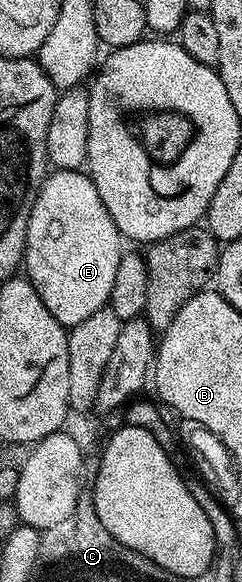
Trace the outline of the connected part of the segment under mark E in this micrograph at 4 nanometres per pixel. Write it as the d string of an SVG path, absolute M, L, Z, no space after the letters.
M56 170L45 179L30 210L22 268L28 271L26 279L38 290L38 298L46 302L46 310L65 329L86 322L90 314L107 305L122 255L120 243L118 226L102 206L91 175L80 170Z

